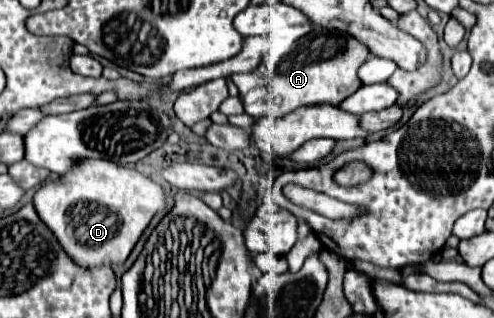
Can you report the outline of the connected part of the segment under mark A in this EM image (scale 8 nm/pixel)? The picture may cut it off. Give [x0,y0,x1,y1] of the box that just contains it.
[231,26,371,118]

